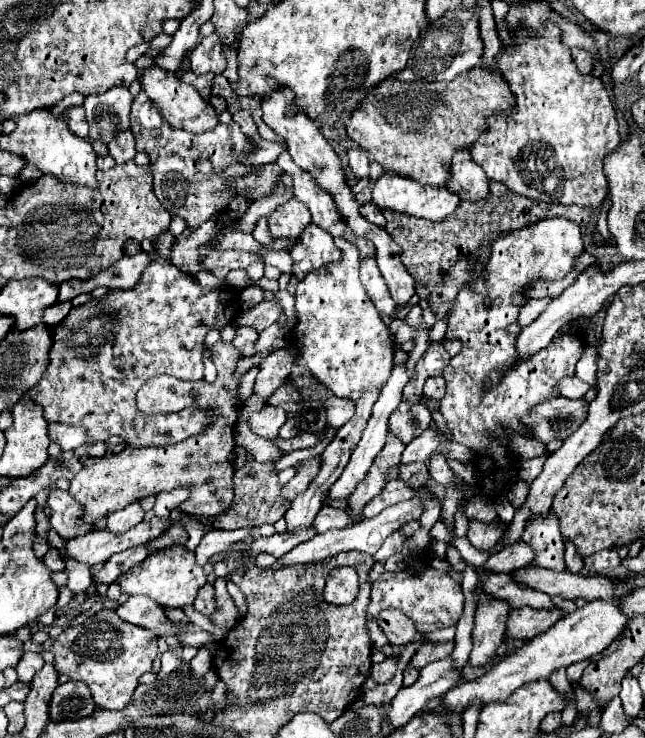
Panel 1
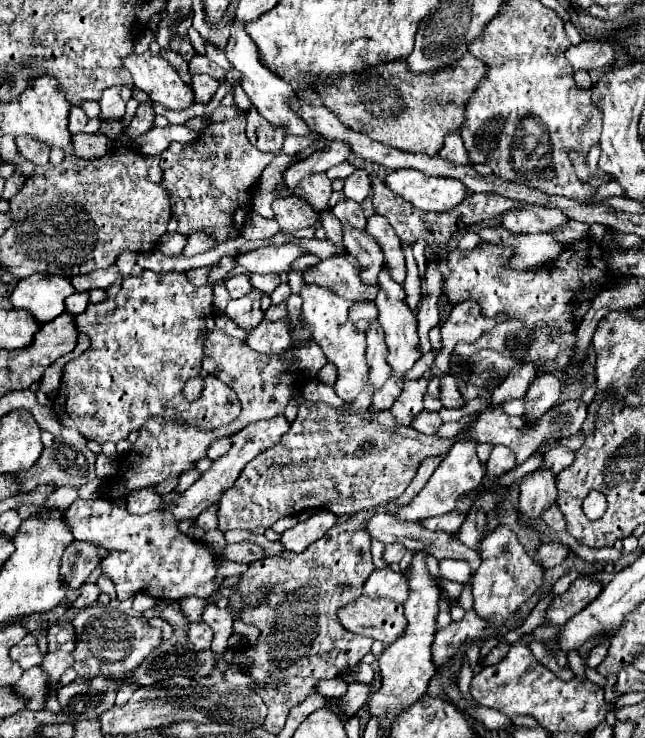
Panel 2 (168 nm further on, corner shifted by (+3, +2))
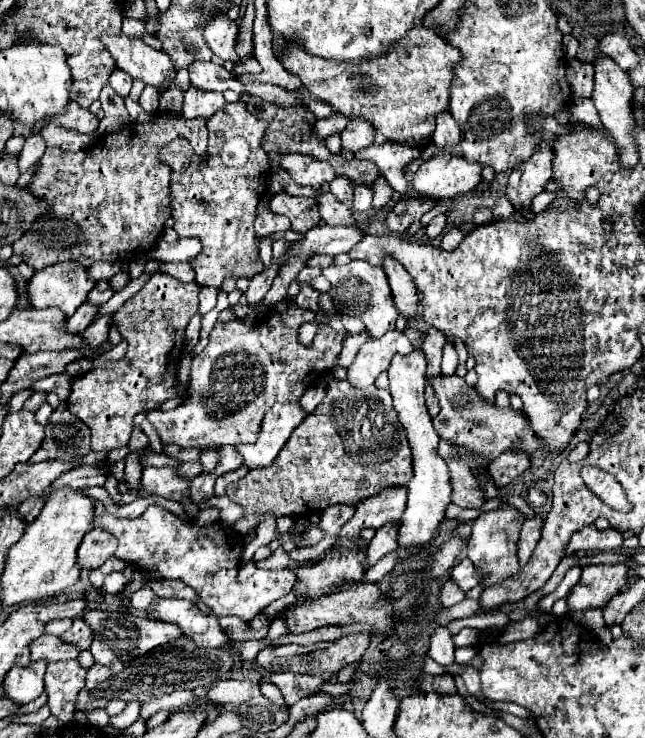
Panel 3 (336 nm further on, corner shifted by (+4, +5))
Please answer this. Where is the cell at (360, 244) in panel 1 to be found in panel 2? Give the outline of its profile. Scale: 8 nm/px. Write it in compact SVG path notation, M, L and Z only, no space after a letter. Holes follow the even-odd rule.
M342 199L334 209L332 209L332 213L340 219L340 223L342 225L352 225L354 229L358 229L358 231L366 231L366 217L364 217L364 213L362 213L362 207L360 207L360 203L356 203L356 201L352 201L352 199Z

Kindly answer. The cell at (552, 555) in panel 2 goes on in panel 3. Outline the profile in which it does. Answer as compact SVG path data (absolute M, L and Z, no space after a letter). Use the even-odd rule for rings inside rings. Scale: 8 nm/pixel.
M593 524L585 526L581 532L577 532L569 544L567 544L567 554L575 554L577 550L617 550L623 544L623 534L617 528L607 528L607 530L597 530Z

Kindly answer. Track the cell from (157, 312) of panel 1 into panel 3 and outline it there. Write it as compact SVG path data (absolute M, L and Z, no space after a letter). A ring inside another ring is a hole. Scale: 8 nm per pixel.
M153 274L151 280L129 298L115 314L121 336L129 342L125 358L95 368L73 380L67 408L91 428L93 450L113 450L129 442L133 416L161 408L163 402L177 396L177 364L183 348L183 332L199 308L199 284L183 284L167 274Z

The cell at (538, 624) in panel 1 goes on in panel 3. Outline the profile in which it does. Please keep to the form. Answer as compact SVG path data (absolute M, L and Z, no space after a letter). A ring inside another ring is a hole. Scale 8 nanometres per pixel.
M627 564L587 566L583 568L581 582L577 582L567 598L571 610L603 608L627 584Z

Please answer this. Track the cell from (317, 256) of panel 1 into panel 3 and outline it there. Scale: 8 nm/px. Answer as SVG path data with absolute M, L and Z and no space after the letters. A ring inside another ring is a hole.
M351 260L347 266L325 268L323 276L331 282L331 298L335 300L335 304L339 304L343 314L353 314L361 318L367 330L373 334L373 338L381 338L387 330L395 330L397 312L391 300L391 288L383 268L375 268L363 260Z

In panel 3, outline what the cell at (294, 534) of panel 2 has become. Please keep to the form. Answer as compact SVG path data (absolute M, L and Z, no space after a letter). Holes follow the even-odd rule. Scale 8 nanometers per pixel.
M333 504L331 508L325 508L321 512L319 528L327 534L327 542L335 542L335 538L339 536L339 530L353 514L355 514L355 506L349 506L349 504Z

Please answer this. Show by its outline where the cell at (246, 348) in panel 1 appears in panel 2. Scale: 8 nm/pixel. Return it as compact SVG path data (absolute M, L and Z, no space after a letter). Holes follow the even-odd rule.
M254 289L254 291L250 291L248 295L244 295L240 299L228 301L228 307L226 307L224 315L228 319L232 319L242 331L250 333L264 319L264 311L260 307L260 299L262 299L262 291Z

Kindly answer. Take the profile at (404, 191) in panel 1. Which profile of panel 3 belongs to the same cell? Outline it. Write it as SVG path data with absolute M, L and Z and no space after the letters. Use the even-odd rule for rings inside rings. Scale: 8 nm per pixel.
M439 152L419 166L411 188L431 198L453 198L471 192L481 182L483 166L467 162L463 156Z

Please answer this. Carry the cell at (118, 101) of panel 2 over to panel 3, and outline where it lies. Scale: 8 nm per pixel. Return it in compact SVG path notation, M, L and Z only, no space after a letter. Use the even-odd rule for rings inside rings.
M115 68L113 74L109 76L109 84L111 84L111 88L113 88L119 96L127 96L127 94L129 94L131 82L133 82L131 76L127 76L127 72L123 72L123 70L119 70L119 68Z

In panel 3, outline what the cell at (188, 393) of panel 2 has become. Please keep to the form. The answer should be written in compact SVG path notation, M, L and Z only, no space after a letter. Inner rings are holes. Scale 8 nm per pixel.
M281 300L273 308L267 310L267 316L259 320L257 324L243 324L243 320L227 320L217 322L209 334L209 342L201 354L197 354L191 362L191 380L189 380L189 394L181 406L175 410L163 412L163 410L151 410L147 414L147 420L151 420L161 436L163 442L177 444L181 448L217 448L217 446L237 446L237 444L253 444L257 442L257 434L263 422L265 412L275 402L297 402L303 392L319 378L323 372L329 372L337 366L337 358L341 354L343 342L347 338L347 332L337 332L329 326L319 326L317 334L313 338L311 346L303 346L297 338L299 326L305 322L315 322L315 312L309 308L301 308L295 304L295 300Z

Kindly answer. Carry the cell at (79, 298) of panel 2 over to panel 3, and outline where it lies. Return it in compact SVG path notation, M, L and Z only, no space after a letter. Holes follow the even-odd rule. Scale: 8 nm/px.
M99 280L99 282L97 282L97 288L91 290L91 296L87 296L87 302L101 306L101 304L105 304L113 294L115 294L115 290L111 288L109 280Z

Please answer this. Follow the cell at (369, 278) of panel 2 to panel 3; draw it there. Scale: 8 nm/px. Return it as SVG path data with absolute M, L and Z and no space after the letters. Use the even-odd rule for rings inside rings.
M319 190L319 196L315 198L321 218L329 224L329 226L343 226L343 224L355 224L351 210L345 204L339 204L339 200L331 194L331 192L323 192Z

